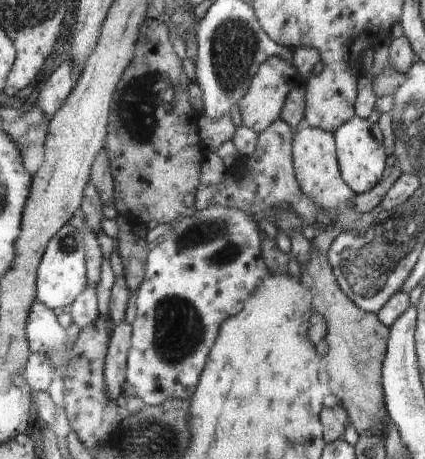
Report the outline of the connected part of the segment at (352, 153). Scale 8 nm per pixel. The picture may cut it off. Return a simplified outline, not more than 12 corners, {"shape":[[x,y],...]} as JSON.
{"shape":[[352,117],[334,132],[341,177],[358,195],[386,171],[378,122]]}

